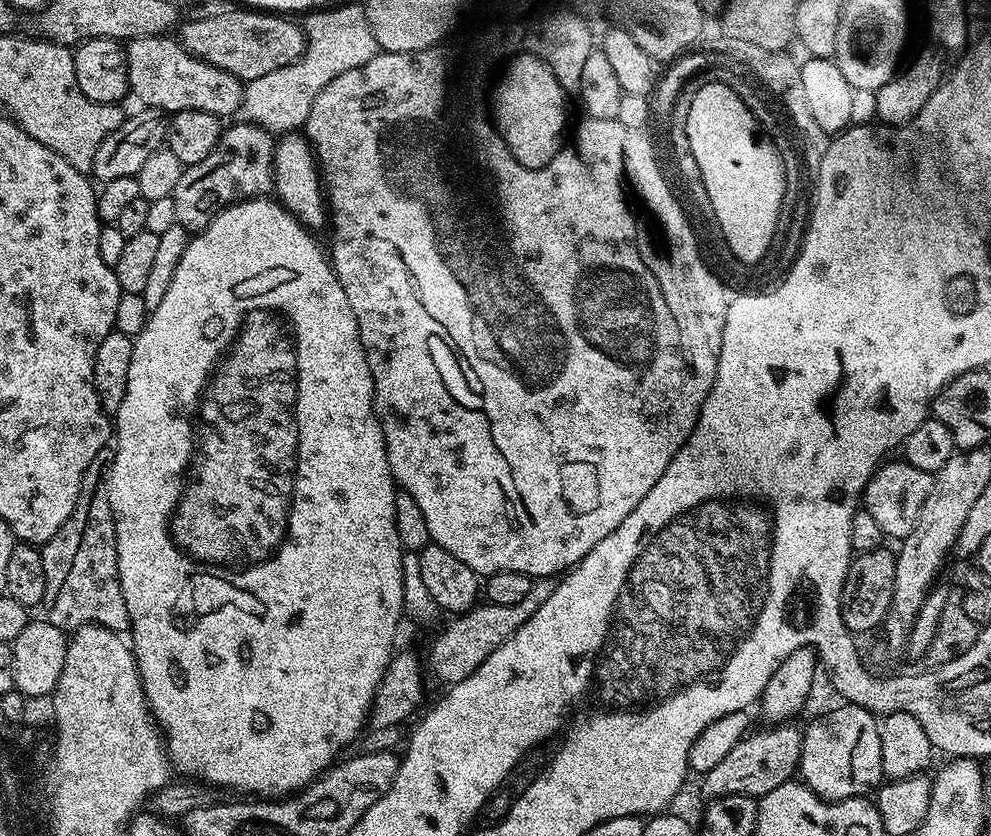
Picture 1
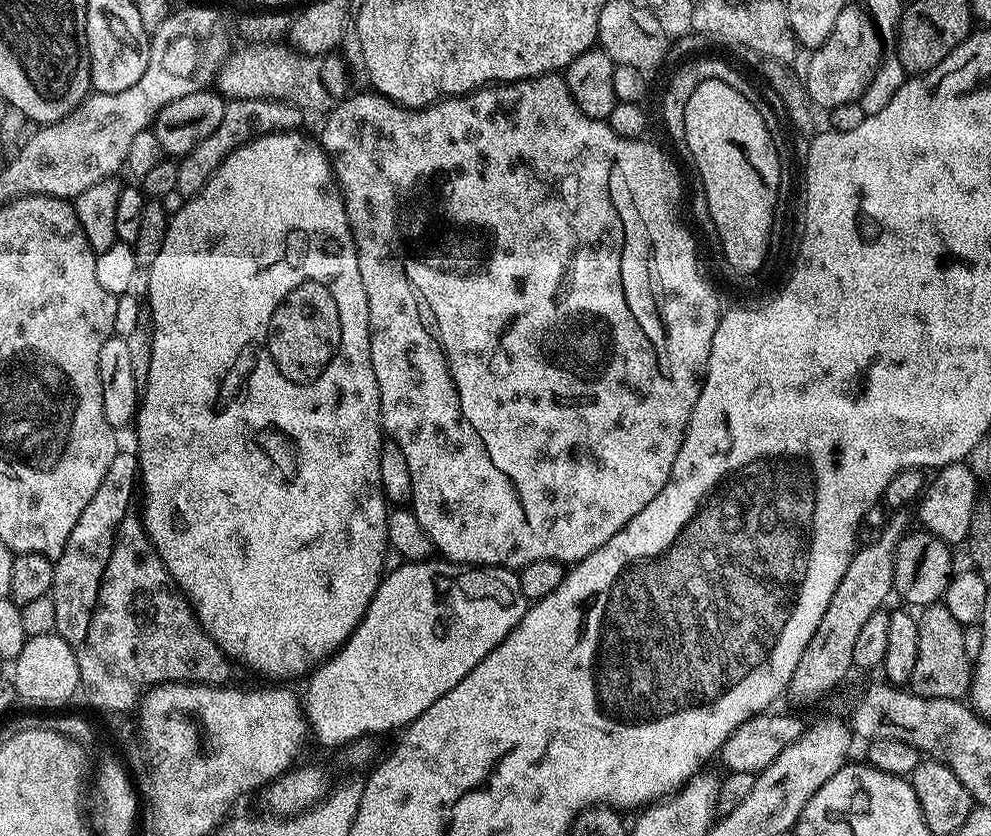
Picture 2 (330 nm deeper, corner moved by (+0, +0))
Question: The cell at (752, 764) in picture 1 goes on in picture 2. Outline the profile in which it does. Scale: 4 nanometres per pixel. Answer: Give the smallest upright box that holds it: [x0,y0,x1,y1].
[787,528,898,704]

